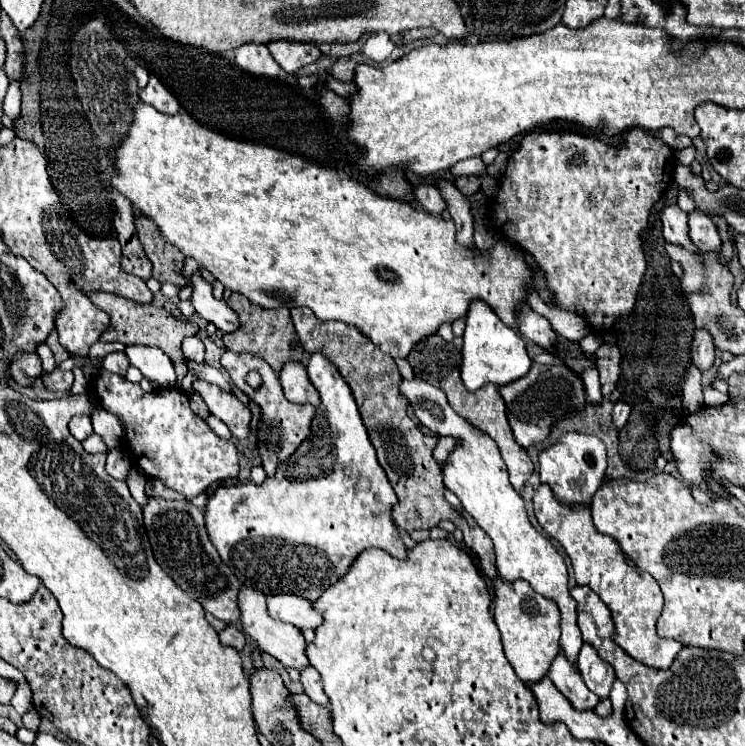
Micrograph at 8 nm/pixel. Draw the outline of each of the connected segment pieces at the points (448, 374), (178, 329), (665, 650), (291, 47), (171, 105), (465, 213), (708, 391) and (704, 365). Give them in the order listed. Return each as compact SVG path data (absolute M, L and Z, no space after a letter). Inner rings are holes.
M433 333L433 335L425 337L423 341L419 341L413 347L413 351L407 355L407 361L411 363L417 379L423 379L423 381L427 381L427 383L437 385L439 389L443 389L445 395L447 395L447 399L449 399L449 405L455 409L455 413L459 413L461 417L467 417L475 427L479 427L483 433L487 433L497 443L497 447L501 451L501 457L503 457L503 461L507 465L511 485L517 491L521 491L523 485L525 485L525 481L533 473L533 463L531 463L529 455L525 453L525 449L519 447L515 443L515 439L513 439L511 427L509 427L507 417L505 417L505 401L499 395L499 389L493 383L487 383L479 391L467 391L465 385L463 385L463 381L461 381L461 377L459 377L459 369L461 369L461 363L463 363L461 349L457 349L455 343L443 341L439 337L439 333Z
M91 293L95 305L99 305L99 309L107 311L111 317L111 325L109 329L103 333L101 341L119 341L125 345L149 345L149 347L159 347L163 349L169 359L175 365L175 373L177 373L177 381L181 381L188 373L187 359L181 353L181 343L185 339L185 333L197 333L197 327L184 319L177 319L167 311L167 309L159 309L155 305L135 305L133 301L127 301L123 297L115 297L111 293Z
M545 483L535 491L533 505L539 525L553 539L557 539L569 555L577 583L591 587L609 607L617 629L617 645L647 667L671 667L673 657L683 649L683 645L675 639L661 639L655 631L655 623L663 609L663 593L655 579L649 573L641 571L635 561L623 553L617 539L595 529L591 519L591 505L565 505L557 501L557 497L551 493L551 487Z
M273 41L269 43L269 51L273 59L287 71L297 73L301 67L315 63L321 59L321 51L315 49L313 43L289 43L289 41Z
M155 75L149 79L149 85L141 91L141 99L151 103L155 109L159 109L163 113L177 113L179 111L177 99L167 91L167 87Z
M441 181L439 189L443 193L443 199L449 203L449 215L457 225L457 233L455 233L457 243L465 245L469 249L475 247L475 241L473 241L473 217L469 213L467 199L457 191L457 187L453 183Z
M707 385L703 391L705 391L705 405L711 405L711 407L721 407L729 399L725 393L719 393L713 385Z
M695 329L695 337L693 337L693 345L691 345L691 357L693 357L695 365L699 365L699 369L703 369L703 371L707 371L713 365L715 345L713 345L713 337L709 331Z

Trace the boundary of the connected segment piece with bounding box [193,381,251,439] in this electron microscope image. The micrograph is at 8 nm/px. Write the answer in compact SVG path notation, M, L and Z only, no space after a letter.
M195 381L195 391L203 397L203 401L209 407L209 413L221 419L233 437L245 439L249 435L249 423L251 423L251 411L245 407L235 395L221 391L217 385L207 381Z

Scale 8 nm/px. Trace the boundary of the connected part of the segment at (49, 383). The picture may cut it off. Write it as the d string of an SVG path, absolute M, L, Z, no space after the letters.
M53 369L51 373L41 373L43 385L53 393L69 393L73 387L73 371L61 371Z

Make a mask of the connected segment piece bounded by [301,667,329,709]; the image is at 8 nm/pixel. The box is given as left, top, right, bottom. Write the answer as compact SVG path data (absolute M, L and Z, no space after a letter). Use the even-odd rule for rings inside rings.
M307 667L301 671L301 683L305 687L305 693L311 697L311 701L315 701L317 705L323 705L329 709L329 697L325 695L323 691L323 683L321 683L321 677L319 673L313 669L313 667Z

